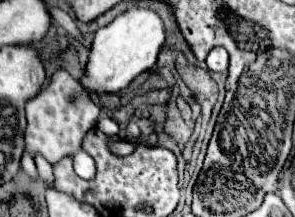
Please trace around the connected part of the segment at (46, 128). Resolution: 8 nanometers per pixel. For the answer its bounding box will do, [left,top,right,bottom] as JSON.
[24,69,100,179]

